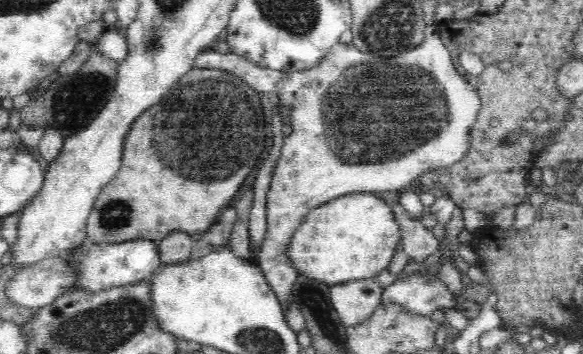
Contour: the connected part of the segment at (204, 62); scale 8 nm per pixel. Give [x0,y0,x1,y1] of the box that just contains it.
[194,36,481,315]

